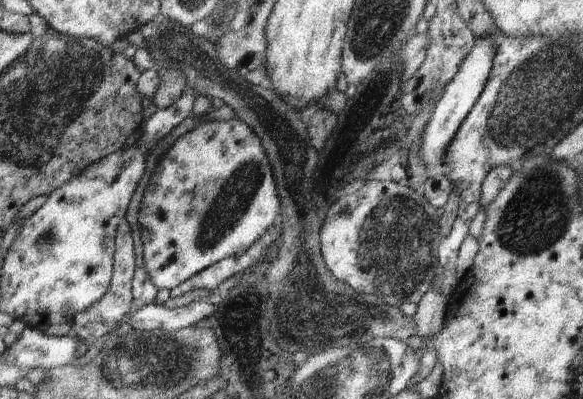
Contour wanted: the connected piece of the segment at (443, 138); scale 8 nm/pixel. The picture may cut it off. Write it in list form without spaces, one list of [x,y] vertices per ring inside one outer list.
[[[502,34],[488,35],[488,37],[480,37],[476,41],[476,47],[472,49],[468,57],[462,63],[460,71],[456,77],[446,85],[443,94],[434,104],[432,119],[426,125],[426,131],[422,135],[422,149],[420,149],[420,157],[428,167],[444,164],[446,151],[452,143],[452,139],[458,135],[458,131],[462,128],[466,117],[470,115],[472,109],[475,108],[477,100],[480,99],[484,88],[487,87],[490,79],[492,68],[495,64],[495,57],[499,47],[496,47],[497,40],[503,38]]]

